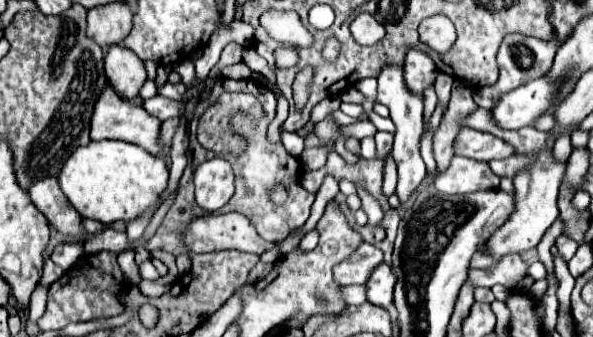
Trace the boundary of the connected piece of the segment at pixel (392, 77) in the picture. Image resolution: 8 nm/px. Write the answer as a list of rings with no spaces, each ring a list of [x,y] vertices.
[[[385,66],[381,70],[381,74],[377,76],[379,80],[379,88],[377,88],[377,96],[375,102],[385,104],[391,110],[391,120],[395,124],[395,142],[393,142],[393,150],[391,156],[397,164],[397,174],[399,174],[399,182],[397,182],[397,198],[401,204],[407,204],[407,200],[411,198],[411,194],[419,188],[419,184],[425,178],[425,162],[419,154],[419,140],[423,134],[423,100],[421,96],[415,96],[407,90],[405,80],[403,80],[403,70],[395,68],[395,66]]]

